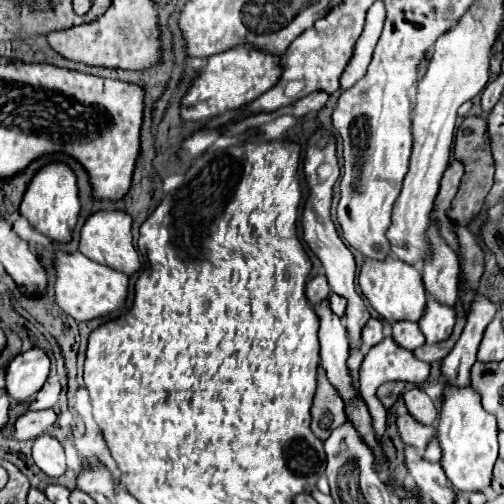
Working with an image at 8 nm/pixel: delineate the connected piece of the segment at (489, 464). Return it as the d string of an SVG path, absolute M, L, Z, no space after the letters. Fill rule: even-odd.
M472 386L444 388L436 434L442 448L440 464L456 490L482 491L490 486L494 462L498 458L498 426L496 416L482 408L480 394ZM472 448L486 448L486 452L478 452Z

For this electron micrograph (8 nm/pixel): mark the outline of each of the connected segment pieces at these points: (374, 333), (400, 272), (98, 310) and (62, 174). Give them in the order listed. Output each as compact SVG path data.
M370 318L366 322L366 326L362 328L362 348L368 350L374 344L378 344L382 338L384 338L384 334L382 334L382 322L378 318Z
M388 256L384 260L374 260L374 258L366 258L358 276L358 284L362 294L368 298L370 306L388 322L396 322L396 320L412 320L418 322L420 316L424 314L424 306L426 306L426 290L422 284L422 274L416 266L404 264L402 260L398 260L396 256Z
M56 250L54 252L54 270L56 270L56 282L54 282L56 304L66 314L70 314L76 322L112 314L112 312L120 310L126 300L128 276L124 272L118 272L110 266L104 266L104 264L98 264L98 262L86 258L78 250L76 252Z
M66 162L44 164L34 174L24 192L20 214L26 216L30 224L34 224L42 234L52 238L54 242L70 242L72 230L78 220L78 212L80 212L80 200L78 200L78 184L74 170Z

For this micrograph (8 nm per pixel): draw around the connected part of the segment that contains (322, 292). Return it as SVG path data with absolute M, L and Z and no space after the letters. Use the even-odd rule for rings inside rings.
M318 274L316 278L312 278L306 286L306 296L310 300L310 304L318 304L322 300L326 300L330 296L330 284L328 278L324 274Z

